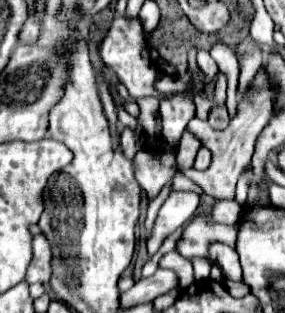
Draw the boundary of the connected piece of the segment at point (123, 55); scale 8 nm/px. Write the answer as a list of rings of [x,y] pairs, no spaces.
[[[116,16],[116,24],[110,30],[110,36],[104,38],[104,42],[100,44],[100,54],[102,60],[116,72],[118,81],[124,84],[131,96],[141,98],[146,96],[154,96],[158,99],[169,96],[169,94],[159,92],[154,87],[156,80],[156,68],[150,60],[142,58],[142,50],[146,46],[146,38],[144,38],[144,28],[140,18],[128,18],[124,16]]]

